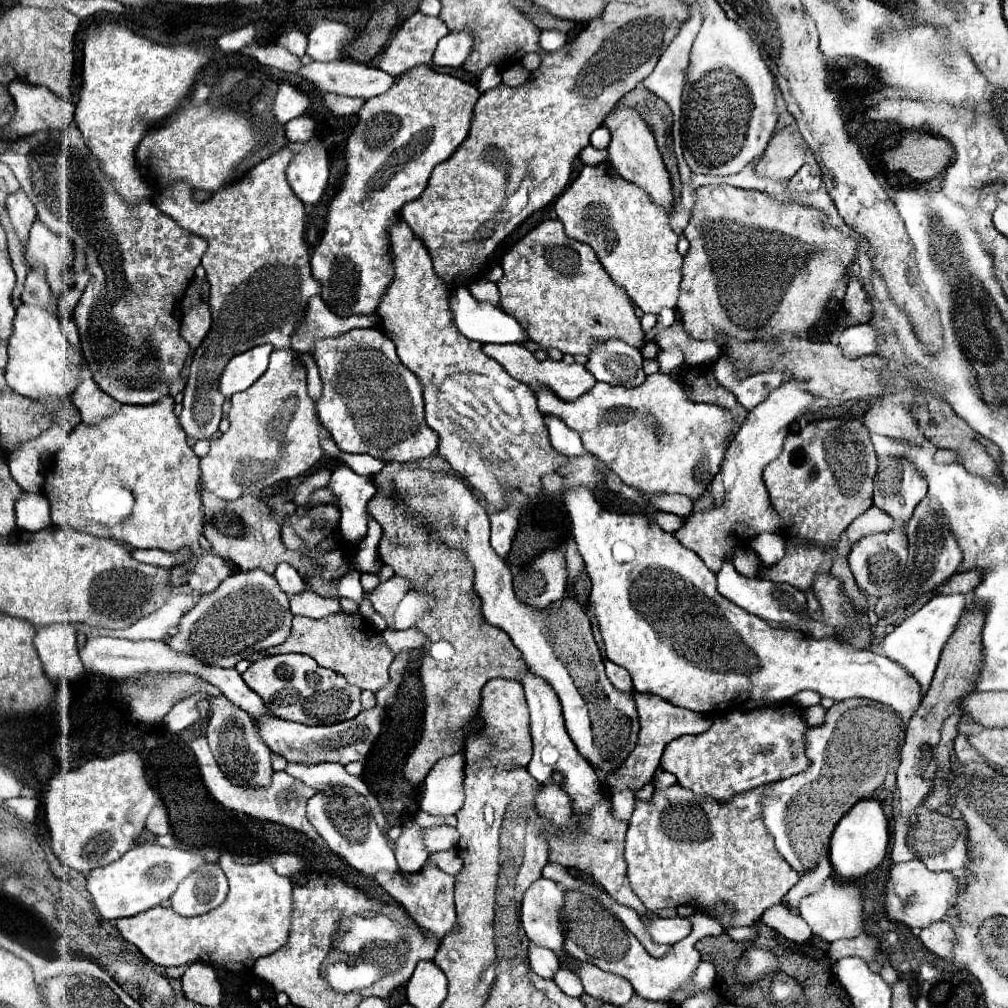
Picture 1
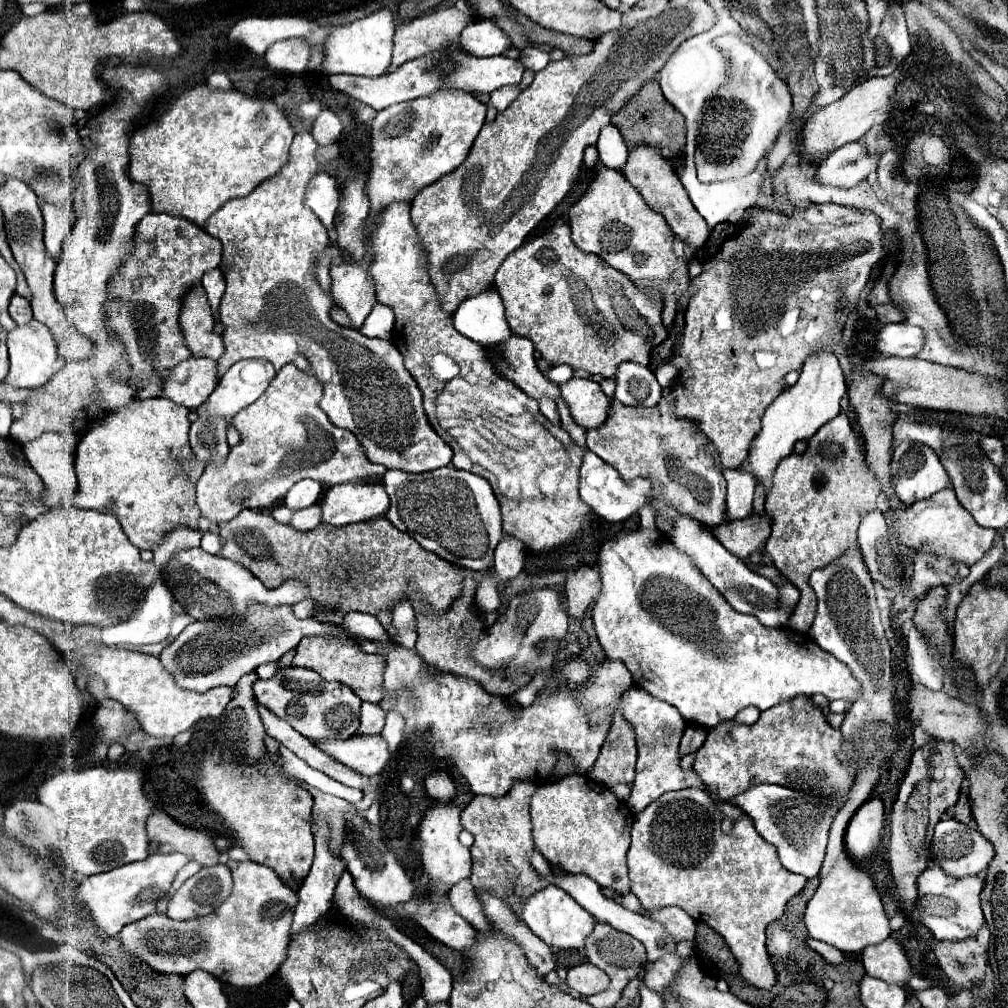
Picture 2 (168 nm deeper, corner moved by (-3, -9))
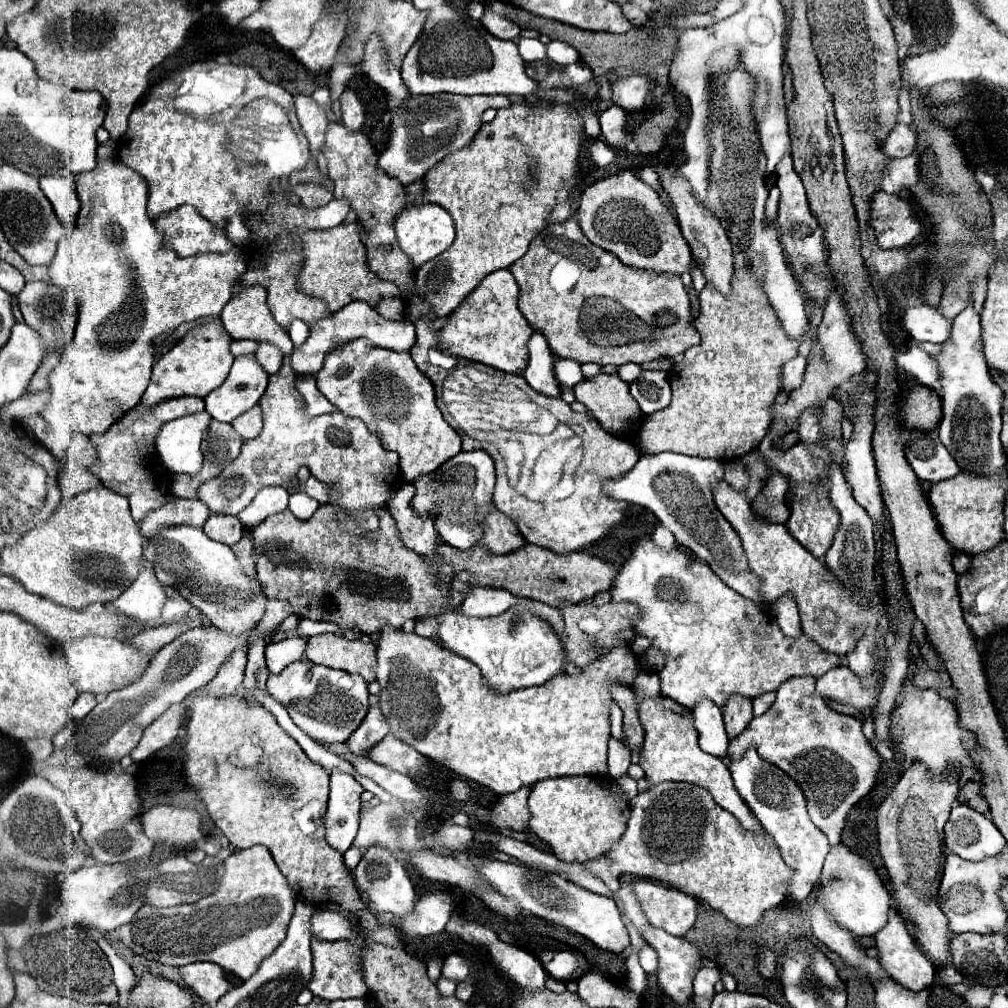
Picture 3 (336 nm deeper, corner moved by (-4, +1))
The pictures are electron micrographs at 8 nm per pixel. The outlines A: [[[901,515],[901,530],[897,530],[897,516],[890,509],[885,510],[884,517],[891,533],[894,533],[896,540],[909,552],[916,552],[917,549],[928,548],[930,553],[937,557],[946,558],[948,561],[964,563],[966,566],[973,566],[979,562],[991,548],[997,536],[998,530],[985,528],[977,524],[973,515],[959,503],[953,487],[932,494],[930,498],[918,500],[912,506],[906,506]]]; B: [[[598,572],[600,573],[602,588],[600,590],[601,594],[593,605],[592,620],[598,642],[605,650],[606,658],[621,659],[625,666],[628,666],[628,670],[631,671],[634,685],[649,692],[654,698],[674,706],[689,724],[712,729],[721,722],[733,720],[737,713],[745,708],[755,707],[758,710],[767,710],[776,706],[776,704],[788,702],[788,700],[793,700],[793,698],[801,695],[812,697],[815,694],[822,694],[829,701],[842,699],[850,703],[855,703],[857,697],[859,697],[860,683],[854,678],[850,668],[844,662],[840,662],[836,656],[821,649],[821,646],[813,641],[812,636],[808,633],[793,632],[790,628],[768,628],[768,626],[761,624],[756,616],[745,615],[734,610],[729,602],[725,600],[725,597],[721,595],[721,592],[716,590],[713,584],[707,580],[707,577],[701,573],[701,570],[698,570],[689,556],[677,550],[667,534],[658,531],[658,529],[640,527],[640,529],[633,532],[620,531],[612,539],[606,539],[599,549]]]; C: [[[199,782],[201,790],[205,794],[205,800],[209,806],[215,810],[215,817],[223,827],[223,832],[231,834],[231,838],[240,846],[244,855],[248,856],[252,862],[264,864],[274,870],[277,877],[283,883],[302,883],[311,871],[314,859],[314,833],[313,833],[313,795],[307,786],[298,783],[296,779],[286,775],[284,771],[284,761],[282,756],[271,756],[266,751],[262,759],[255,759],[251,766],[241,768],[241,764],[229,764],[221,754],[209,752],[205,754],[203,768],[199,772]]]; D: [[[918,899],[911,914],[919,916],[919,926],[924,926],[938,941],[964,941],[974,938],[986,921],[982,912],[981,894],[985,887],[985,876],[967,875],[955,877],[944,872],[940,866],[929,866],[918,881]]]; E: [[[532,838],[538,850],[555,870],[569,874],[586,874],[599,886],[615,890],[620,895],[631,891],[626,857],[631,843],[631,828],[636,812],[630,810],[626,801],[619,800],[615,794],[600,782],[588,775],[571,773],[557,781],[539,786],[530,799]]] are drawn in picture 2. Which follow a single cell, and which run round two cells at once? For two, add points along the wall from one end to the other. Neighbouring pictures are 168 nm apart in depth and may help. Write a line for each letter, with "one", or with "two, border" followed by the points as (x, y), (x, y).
A: one
B: one
C: one
D: one
E: one

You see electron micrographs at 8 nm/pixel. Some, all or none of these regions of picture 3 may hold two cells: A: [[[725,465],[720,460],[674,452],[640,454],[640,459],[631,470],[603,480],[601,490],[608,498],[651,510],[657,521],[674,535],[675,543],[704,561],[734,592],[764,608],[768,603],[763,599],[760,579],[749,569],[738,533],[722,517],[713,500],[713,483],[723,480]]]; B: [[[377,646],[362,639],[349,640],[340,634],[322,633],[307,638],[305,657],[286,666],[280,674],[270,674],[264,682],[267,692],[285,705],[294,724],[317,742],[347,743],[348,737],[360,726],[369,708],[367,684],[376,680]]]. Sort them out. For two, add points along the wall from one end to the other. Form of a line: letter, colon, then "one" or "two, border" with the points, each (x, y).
A: one
B: two, border (304, 658), (328, 667), (357, 673), (367, 683)

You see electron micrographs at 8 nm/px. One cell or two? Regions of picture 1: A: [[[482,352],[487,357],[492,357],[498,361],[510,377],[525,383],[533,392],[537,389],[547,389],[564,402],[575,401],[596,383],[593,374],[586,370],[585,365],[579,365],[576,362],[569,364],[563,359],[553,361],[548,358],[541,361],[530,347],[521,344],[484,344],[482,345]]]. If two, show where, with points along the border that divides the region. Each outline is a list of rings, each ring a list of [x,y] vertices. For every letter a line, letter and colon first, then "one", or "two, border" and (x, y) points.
A: one

